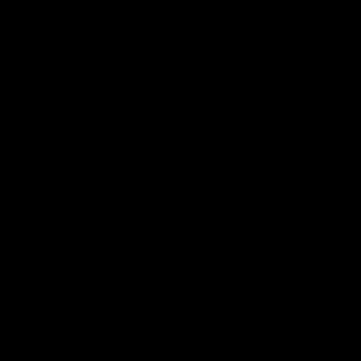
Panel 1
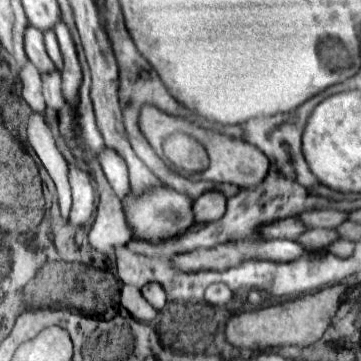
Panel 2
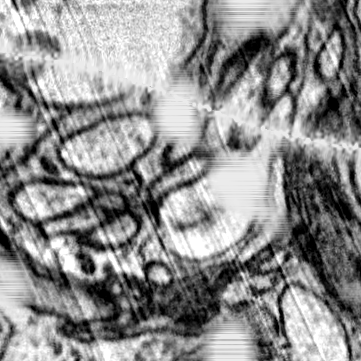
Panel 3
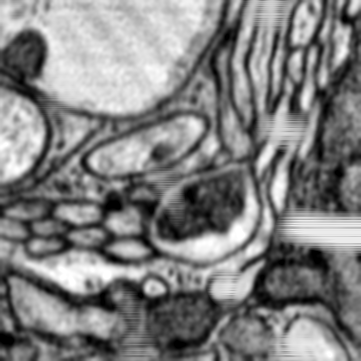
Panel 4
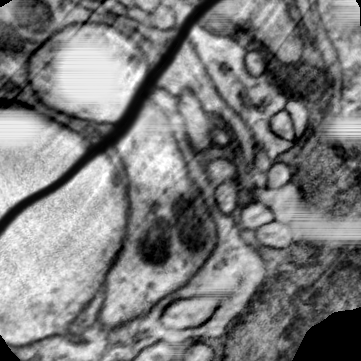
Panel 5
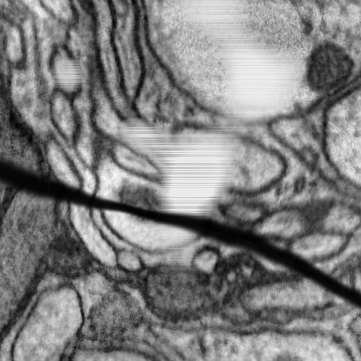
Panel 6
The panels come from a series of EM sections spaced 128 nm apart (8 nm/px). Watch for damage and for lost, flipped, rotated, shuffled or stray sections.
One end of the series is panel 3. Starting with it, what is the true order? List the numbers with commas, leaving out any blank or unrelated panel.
3, 6, 4, 2, 5

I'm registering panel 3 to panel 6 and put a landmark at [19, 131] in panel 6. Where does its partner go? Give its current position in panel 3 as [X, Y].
[339, 105]

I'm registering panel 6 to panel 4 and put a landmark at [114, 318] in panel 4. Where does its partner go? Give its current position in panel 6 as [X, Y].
[253, 299]

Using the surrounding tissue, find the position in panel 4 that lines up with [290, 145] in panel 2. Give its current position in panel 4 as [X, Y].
[70, 145]

